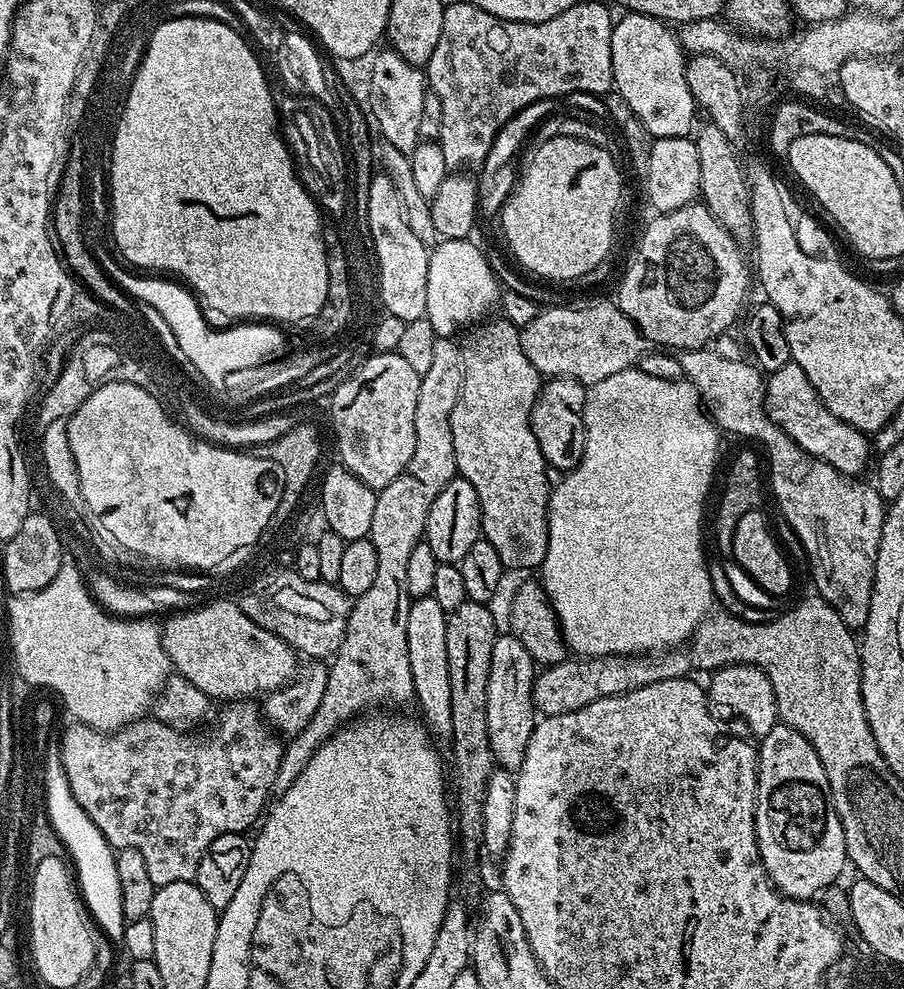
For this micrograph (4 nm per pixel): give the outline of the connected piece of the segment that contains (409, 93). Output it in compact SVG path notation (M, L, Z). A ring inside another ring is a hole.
M394 50L387 51L377 51L371 57L370 71L372 77L368 83L366 104L370 109L371 119L378 132L378 127L380 127L381 133L379 132L379 135L382 139L390 142L390 146L395 146L396 149L411 154L422 139L419 127L426 91L426 76L417 65L406 62L406 58L398 56ZM370 107L372 107L372 112Z

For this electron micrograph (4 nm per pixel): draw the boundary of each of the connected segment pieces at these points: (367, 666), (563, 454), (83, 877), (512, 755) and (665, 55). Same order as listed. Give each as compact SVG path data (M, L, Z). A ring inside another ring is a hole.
M437 338L434 342L434 354L430 366L426 369L426 374L420 378L418 406L414 409L414 454L410 454L410 462L402 475L394 478L390 486L379 489L376 493L374 518L370 521L368 536L374 550L378 550L378 575L374 577L374 586L370 586L366 594L357 596L351 601L346 634L342 638L342 646L338 646L336 655L331 657L327 665L326 694L322 694L322 702L318 710L314 710L314 718L310 718L310 722L306 722L304 729L284 744L282 762L278 766L276 775L275 791L277 793L286 791L294 782L294 778L298 778L302 770L306 770L306 762L310 762L314 753L345 724L369 710L379 709L376 708L379 704L385 704L388 707L385 709L388 710L400 710L403 709L400 708L403 704L413 703L416 691L414 690L414 678L410 674L410 654L406 650L406 618L410 614L413 597L408 594L406 569L414 546L418 546L424 540L424 527L428 521L430 506L434 498L438 498L438 494L442 494L444 487L458 476L454 458L454 438L450 434L450 418L462 390L464 367L460 349L461 345L452 338Z
M553 376L540 385L540 395L536 397L528 421L530 430L542 450L542 458L549 469L560 468L561 473L572 471L584 456L584 403L588 393L585 385L574 378Z
M52 772L52 813L48 816L74 865L74 875L78 881L80 894L84 897L84 906L88 909L95 927L104 932L110 941L123 941L126 921L122 914L122 890L118 886L114 849L106 842L98 826L90 822L86 810L78 806L68 780L60 780L60 772Z
M497 635L494 654L490 654L490 686L486 686L486 726L490 730L490 750L493 761L501 768L515 770L522 766L530 734L536 729L538 713L532 701L532 687L538 665L530 650L522 646L517 636Z
M628 12L621 20L619 17L612 25L610 58L615 91L623 107L636 116L649 137L678 138L688 136L693 131L692 123L698 115L698 107L686 82L686 53L680 46L679 35L665 21L637 12Z

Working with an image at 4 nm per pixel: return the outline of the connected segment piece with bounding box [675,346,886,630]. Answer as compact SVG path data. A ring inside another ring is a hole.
M705 346L677 351L675 357L684 371L683 379L695 388L705 413L721 433L745 436L746 439L757 440L762 447L768 448L768 460L772 465L769 468L767 465L766 480L767 483L768 480L772 483L772 496L776 499L781 514L784 515L783 523L788 524L800 539L807 563L812 563L812 576L818 590L817 595L835 609L848 628L863 629L869 614L872 579L876 573L876 559L882 542L886 501L878 494L875 483L868 481L867 484L864 478L842 474L825 460L809 456L768 417L768 409L764 407L766 380L755 363L743 364L740 360L731 360L720 352L711 352L712 350L711 347Z

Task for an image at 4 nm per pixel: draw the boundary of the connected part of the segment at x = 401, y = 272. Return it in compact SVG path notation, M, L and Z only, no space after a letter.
M373 175L370 182L368 225L374 238L374 250L379 251L381 267L382 298L387 303L387 315L402 321L425 319L427 292L427 264L429 249L406 226L402 198L398 198L398 190L394 182L386 175Z

